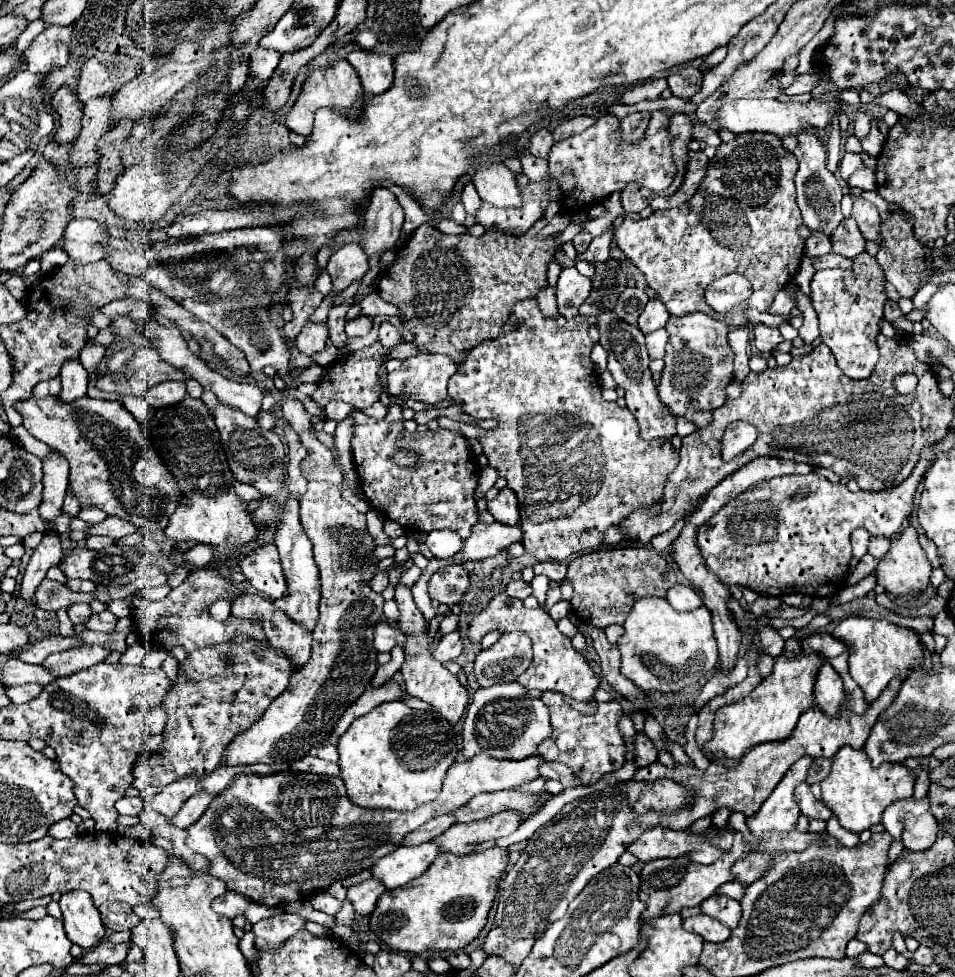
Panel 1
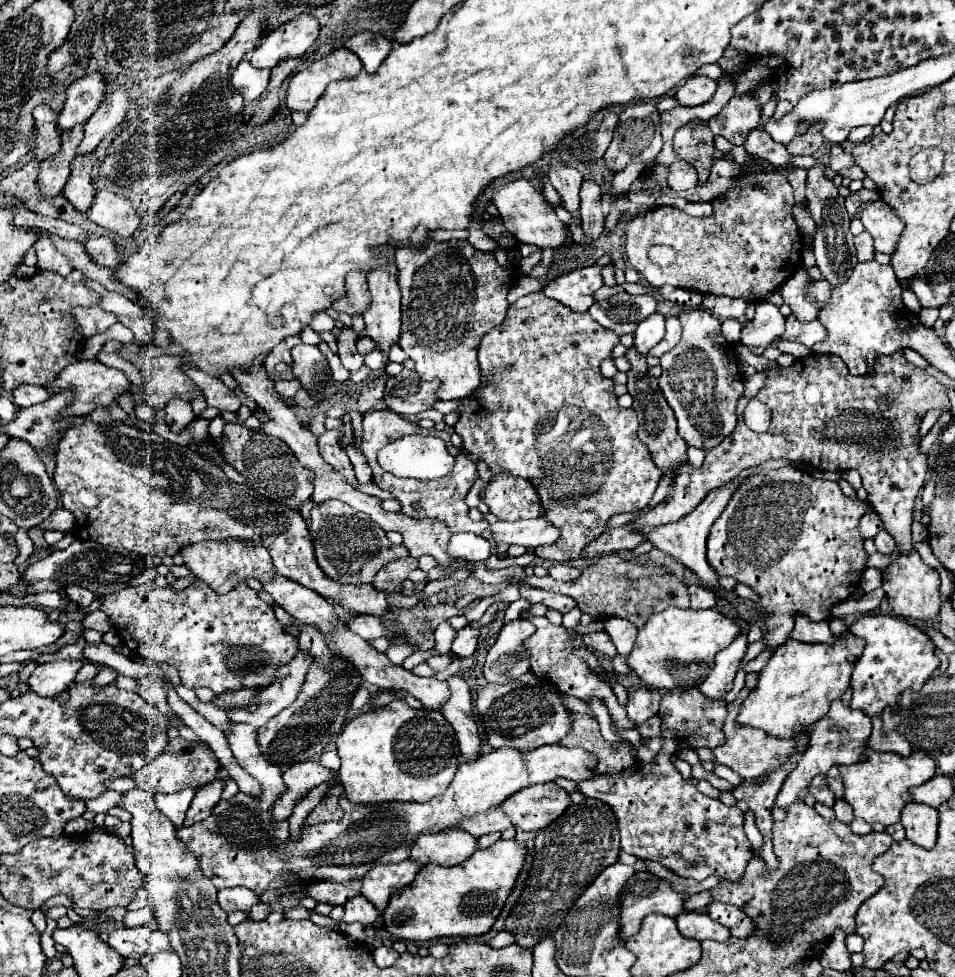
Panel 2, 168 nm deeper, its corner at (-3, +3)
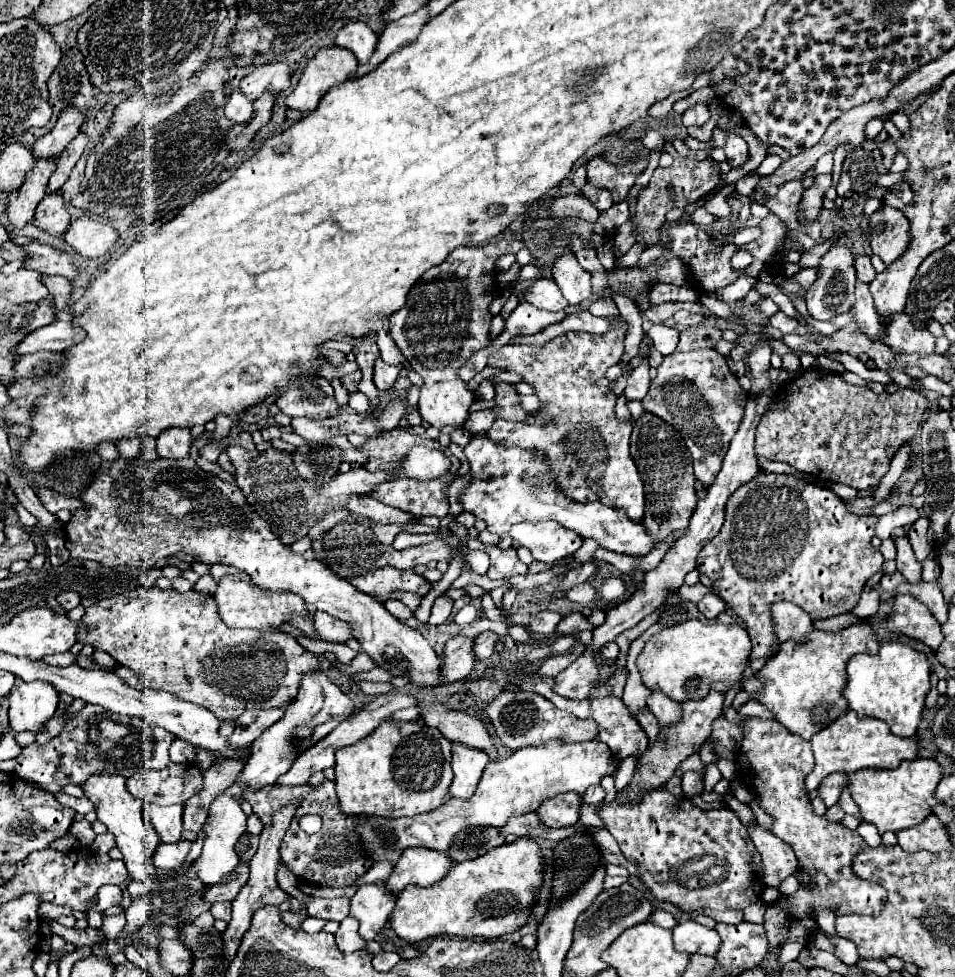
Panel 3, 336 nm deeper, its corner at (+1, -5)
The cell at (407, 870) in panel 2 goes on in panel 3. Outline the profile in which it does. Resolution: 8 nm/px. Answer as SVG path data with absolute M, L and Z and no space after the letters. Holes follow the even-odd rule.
M363 885L351 897L351 915L359 921L359 935L365 941L375 939L375 935L387 923L395 907L395 895L381 885Z

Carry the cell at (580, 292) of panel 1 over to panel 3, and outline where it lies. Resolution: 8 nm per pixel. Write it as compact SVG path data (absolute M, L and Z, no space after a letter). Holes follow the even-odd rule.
M537 279L525 293L525 299L537 309L545 311L565 311L569 307L567 299L563 299L557 283L553 279Z

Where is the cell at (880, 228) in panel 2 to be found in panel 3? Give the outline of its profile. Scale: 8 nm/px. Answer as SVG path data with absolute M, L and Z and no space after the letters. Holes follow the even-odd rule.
M883 205L883 209L877 209L869 217L869 243L877 257L883 259L885 265L893 263L907 247L909 239L909 221L903 215L903 211ZM877 227L883 227L881 233L877 233Z

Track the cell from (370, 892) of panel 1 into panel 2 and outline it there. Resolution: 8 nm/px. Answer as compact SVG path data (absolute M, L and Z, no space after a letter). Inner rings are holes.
M355 895L353 899L349 899L345 905L345 917L343 917L343 923L363 923L363 925L369 925L377 919L377 911L375 907L371 907L371 903L367 903L367 899L363 899L363 895Z

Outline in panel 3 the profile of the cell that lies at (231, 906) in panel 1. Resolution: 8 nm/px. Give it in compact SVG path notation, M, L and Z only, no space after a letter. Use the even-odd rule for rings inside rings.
M213 903L213 905L211 905L211 915L213 915L215 919L229 921L229 919L231 919L231 903Z

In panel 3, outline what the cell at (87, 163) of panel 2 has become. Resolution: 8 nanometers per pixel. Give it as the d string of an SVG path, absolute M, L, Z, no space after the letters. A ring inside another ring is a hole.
M55 191L55 195L45 195L43 201L37 205L33 223L51 235L63 235L67 227L71 225L71 217L63 199L61 191Z

